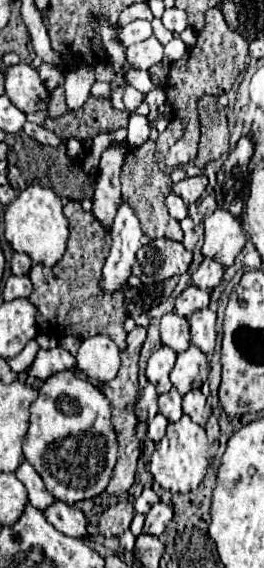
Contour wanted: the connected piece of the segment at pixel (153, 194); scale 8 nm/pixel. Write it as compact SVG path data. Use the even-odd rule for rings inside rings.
M148 140L144 146L132 148L128 152L126 164L120 174L120 182L122 182L122 196L128 200L128 204L132 204L132 210L136 212L136 216L142 224L144 236L148 236L152 240L154 238L170 238L170 240L182 242L182 228L178 224L178 220L168 216L168 210L164 208L164 196L168 196L168 192L172 192L172 180L170 180L168 172L158 168L154 140Z

